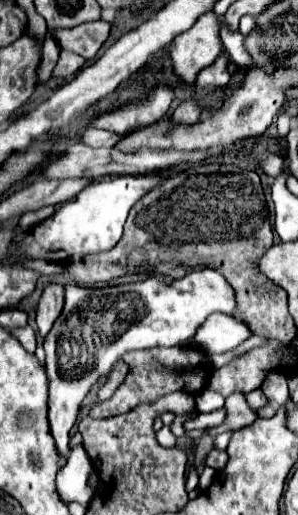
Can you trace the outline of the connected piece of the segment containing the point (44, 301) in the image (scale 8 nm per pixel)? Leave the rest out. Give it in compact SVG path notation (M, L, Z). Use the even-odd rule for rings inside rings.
M51 282L45 286L41 298L39 298L39 308L37 308L37 328L39 328L39 334L45 336L55 318L61 314L63 310L63 284L57 284L57 282Z

